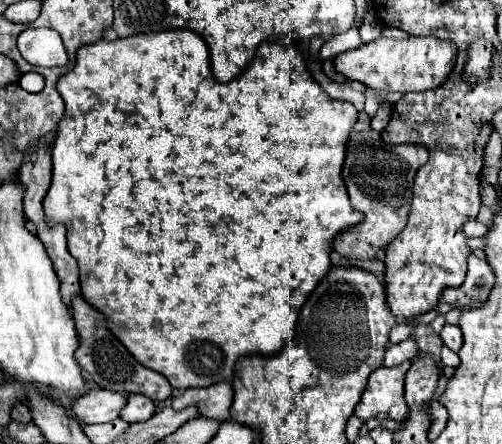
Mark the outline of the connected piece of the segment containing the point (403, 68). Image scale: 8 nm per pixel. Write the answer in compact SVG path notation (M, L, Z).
M378 37L364 43L352 51L334 57L334 67L338 73L352 81L360 81L376 91L428 91L440 87L456 63L456 47L452 41L442 41L436 37L406 37L390 39Z

